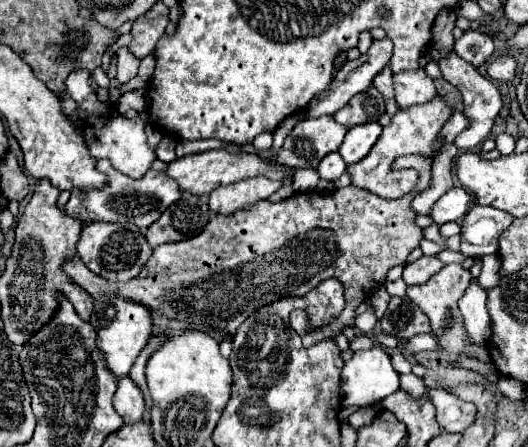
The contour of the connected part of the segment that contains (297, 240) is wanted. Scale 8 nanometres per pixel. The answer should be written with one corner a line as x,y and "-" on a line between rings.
410,154
404,158
398,158
394,162
394,168
414,168
420,174
420,180
412,192
408,192
402,198
396,200
382,200
366,190
354,188
352,184
346,188
338,190
312,190
312,192
300,192
292,194
286,200
280,200
276,204
262,200
256,202
240,212
222,216
222,214
212,214
210,222
206,224
204,232
182,242
174,244
162,244
154,248
148,264
142,268
142,272
128,280
128,282
110,282
104,280
102,276
96,276
82,264
80,258
66,260
62,264
62,270
78,284
84,288
88,294
94,298
102,294
116,294
116,296
126,296
130,300
138,300
140,304
146,304
152,308
152,320
154,320
154,334
164,334
172,336
178,334
180,330
202,330
214,336
216,340
232,338
240,324
256,312
260,306
274,302
284,296
302,296
308,294
308,290
314,290
320,282
328,278
336,278
344,284
344,312
330,324
320,326
320,328
310,328
308,326
308,316
304,310
294,310
290,314
290,326
298,332
302,342
306,346
316,344
324,338
332,338
336,332
340,332
344,326
354,324
354,310
358,304
366,298
370,290
380,286
386,280
386,274
394,266
404,266
408,254
420,244
424,238
422,228
416,226
414,218
416,212
410,208
410,202
424,192
426,188
432,186
432,158
430,156
420,156
420,154

